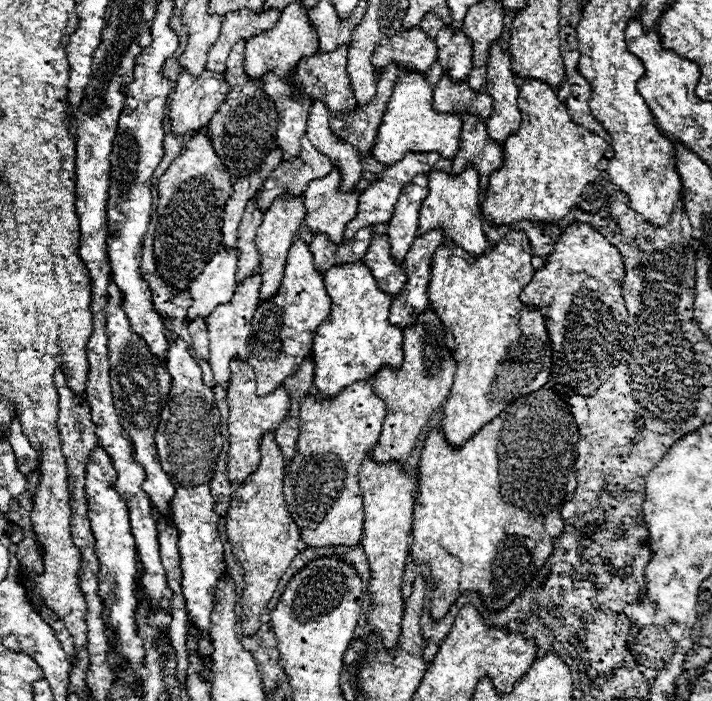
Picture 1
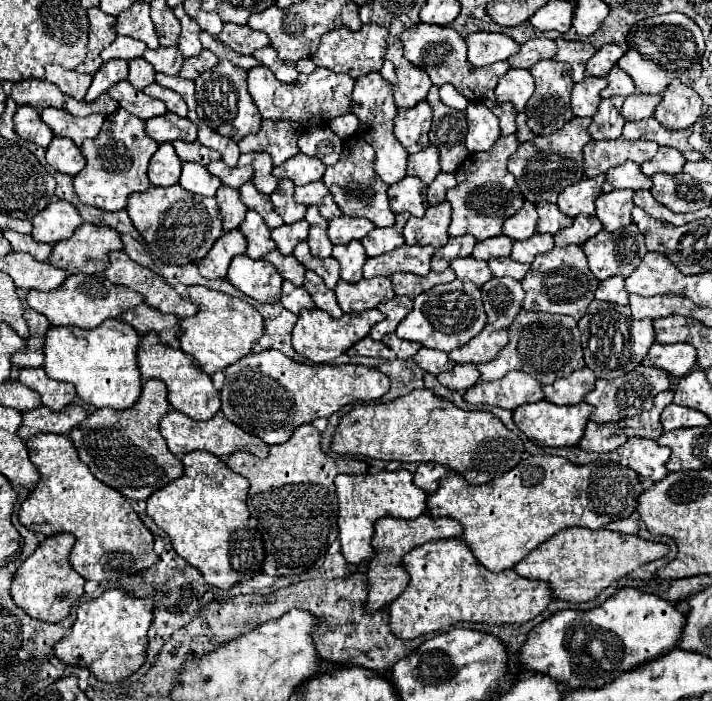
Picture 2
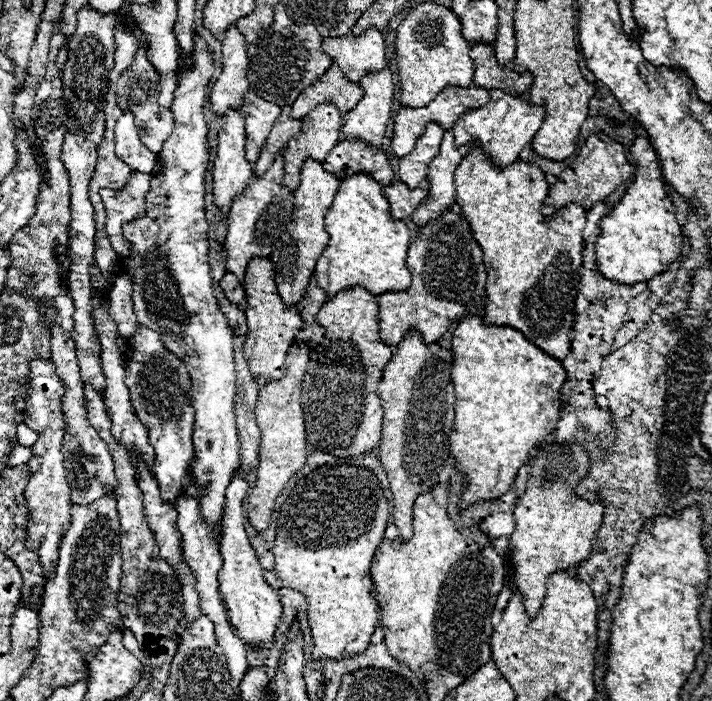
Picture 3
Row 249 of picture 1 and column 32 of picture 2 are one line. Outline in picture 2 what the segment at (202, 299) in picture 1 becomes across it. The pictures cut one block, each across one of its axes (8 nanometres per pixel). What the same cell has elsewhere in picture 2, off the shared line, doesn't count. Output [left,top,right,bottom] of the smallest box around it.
[32,200,84,244]

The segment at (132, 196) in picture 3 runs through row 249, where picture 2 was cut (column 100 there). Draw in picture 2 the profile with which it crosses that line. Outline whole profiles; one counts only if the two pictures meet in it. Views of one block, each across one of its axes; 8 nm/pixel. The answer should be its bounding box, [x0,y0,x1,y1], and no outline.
[42,108,104,144]

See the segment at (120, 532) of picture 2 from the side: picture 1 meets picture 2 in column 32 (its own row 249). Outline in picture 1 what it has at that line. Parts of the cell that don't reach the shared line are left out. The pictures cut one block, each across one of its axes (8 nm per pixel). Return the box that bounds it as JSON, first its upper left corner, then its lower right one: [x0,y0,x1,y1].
[428,230,552,446]

